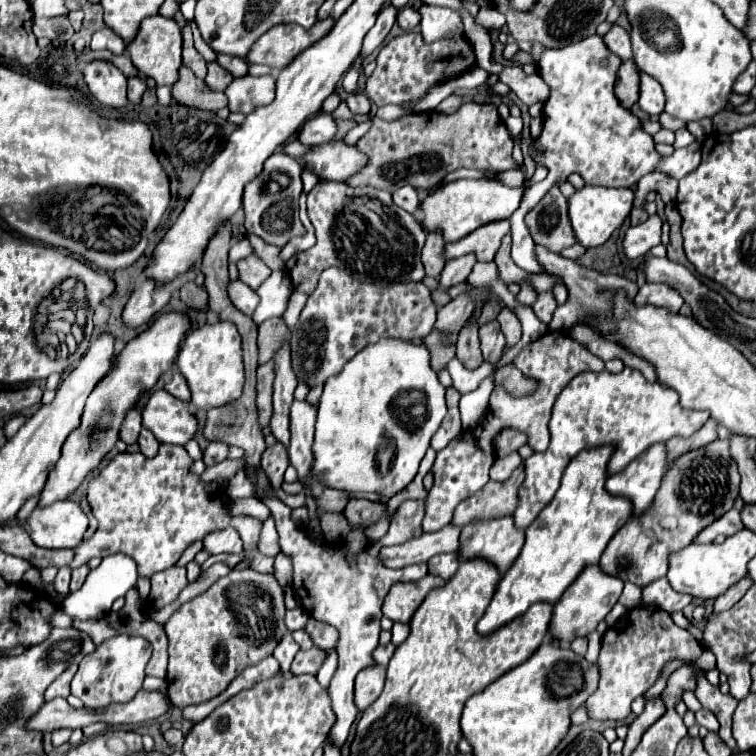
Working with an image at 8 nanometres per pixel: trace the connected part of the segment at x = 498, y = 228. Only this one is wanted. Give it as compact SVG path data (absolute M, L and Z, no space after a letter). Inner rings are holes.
M497 221L495 225L485 225L479 227L475 233L469 233L467 237L455 241L455 243L445 243L443 247L443 257L445 261L463 257L467 253L473 253L477 261L493 261L501 237L509 233L509 221Z

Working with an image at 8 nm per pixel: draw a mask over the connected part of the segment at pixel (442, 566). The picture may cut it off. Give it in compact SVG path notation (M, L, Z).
M455 553L435 555L435 557L429 561L429 573L435 573L435 575L443 577L445 581L457 571L457 567L459 567L459 555L455 555Z

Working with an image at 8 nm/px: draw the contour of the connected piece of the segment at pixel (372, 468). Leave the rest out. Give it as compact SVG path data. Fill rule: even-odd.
M387 339L367 345L351 361L347 361L335 377L327 379L319 397L311 477L317 477L325 487L347 493L367 491L393 497L415 479L419 463L445 413L445 387L431 369L429 351L421 343Z

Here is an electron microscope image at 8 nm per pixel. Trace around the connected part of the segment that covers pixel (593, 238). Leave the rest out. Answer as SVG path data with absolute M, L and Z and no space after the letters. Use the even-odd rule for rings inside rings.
M585 185L573 197L569 197L569 221L571 221L571 229L575 233L577 243L581 243L587 249L603 245L613 235L613 231L619 229L623 225L623 221L629 217L631 207L633 207L633 191L631 189Z

